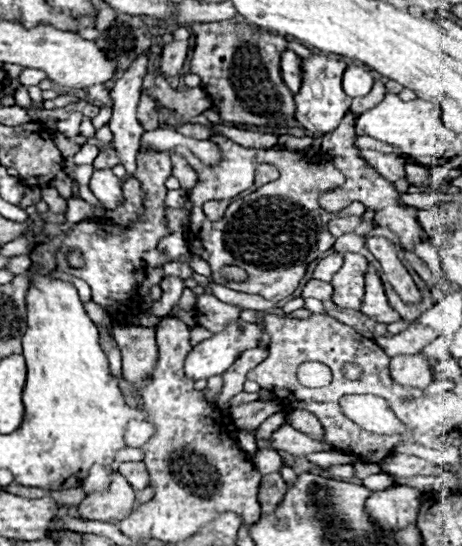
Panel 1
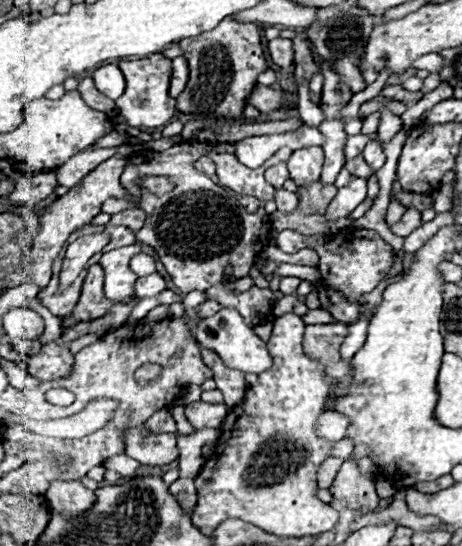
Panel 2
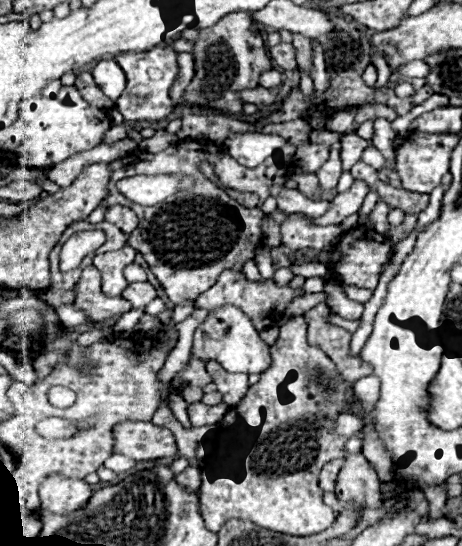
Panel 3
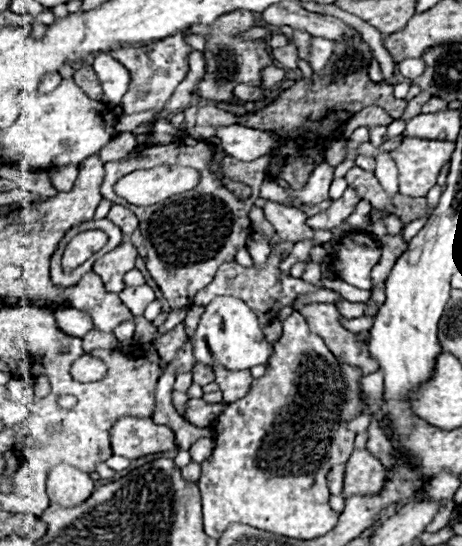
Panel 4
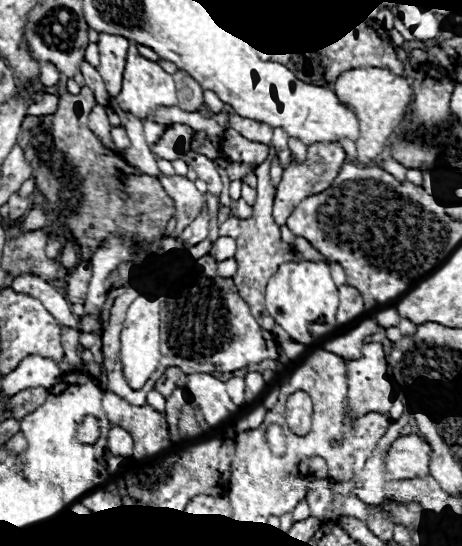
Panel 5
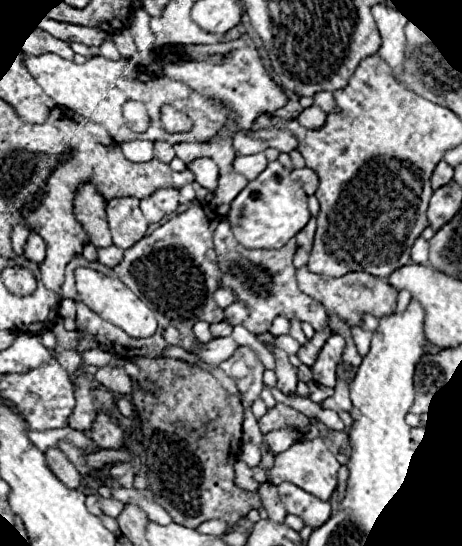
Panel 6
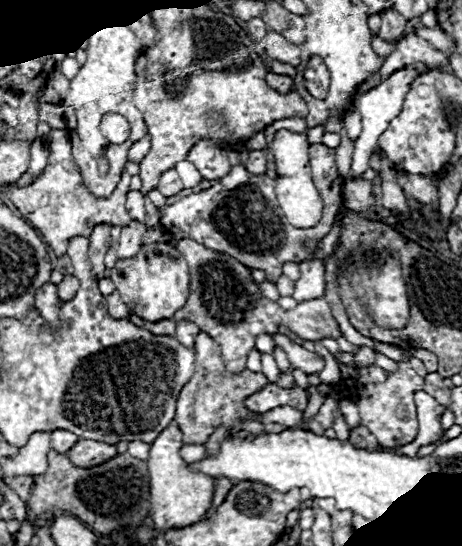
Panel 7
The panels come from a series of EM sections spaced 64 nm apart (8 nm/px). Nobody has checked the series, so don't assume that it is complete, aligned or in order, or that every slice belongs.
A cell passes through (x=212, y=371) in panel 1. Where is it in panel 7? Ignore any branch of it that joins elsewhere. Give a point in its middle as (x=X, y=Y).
(x=153, y=284)

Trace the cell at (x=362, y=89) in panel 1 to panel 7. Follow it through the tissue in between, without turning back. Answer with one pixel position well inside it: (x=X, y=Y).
(x=378, y=107)

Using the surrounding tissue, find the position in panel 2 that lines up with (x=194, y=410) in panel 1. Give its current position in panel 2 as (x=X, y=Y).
(x=264, y=408)

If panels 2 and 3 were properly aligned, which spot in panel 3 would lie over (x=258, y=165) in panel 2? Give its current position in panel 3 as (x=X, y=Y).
(x=258, y=163)

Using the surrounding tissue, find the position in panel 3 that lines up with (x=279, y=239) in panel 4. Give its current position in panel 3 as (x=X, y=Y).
(x=285, y=244)

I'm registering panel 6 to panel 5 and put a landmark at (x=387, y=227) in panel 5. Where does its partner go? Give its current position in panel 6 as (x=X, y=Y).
(x=378, y=209)

